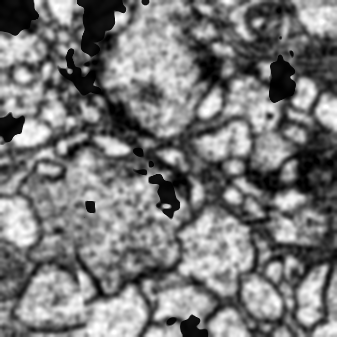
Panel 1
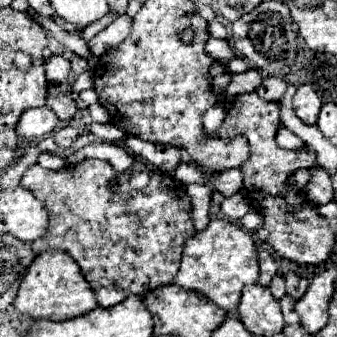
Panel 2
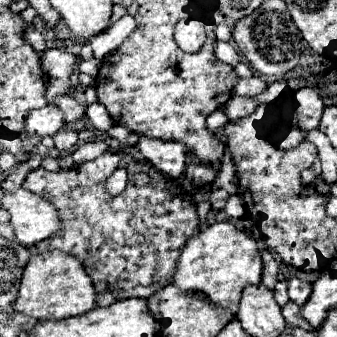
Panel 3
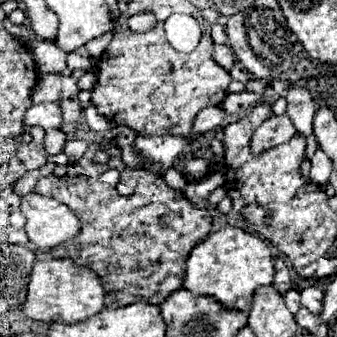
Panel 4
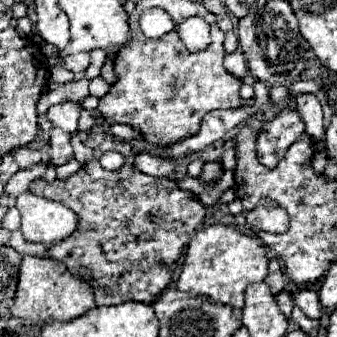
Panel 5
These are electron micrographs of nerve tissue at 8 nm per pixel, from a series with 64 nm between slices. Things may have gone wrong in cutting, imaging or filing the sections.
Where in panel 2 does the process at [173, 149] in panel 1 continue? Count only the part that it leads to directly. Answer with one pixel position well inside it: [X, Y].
[187, 174]

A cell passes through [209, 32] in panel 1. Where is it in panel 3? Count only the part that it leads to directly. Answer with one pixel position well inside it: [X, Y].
[225, 52]

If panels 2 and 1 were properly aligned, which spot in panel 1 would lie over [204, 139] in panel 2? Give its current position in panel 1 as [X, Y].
[204, 128]

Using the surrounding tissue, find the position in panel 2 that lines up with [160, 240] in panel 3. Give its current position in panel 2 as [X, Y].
[160, 240]

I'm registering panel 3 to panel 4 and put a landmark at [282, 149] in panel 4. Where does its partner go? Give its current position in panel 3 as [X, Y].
[291, 152]

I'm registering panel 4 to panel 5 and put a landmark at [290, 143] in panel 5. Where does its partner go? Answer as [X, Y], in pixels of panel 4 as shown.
[281, 140]

